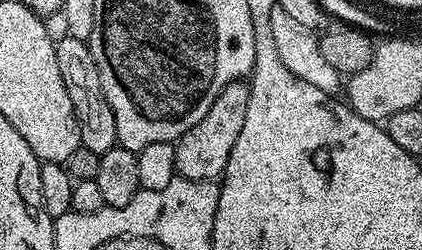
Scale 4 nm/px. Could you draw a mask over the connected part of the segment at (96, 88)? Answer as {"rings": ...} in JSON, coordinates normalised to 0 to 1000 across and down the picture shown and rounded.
{"rings":[[[152,136],[130,156],[135,260],[145,276],[145,324],[154,324],[154,356],[164,356],[164,388],[173,404],[178,464],[187,488],[192,580],[230,620],[258,612],[282,564],[277,548],[277,484],[268,484],[268,436],[258,436],[249,372],[239,356],[239,308],[230,292],[230,244],[220,244],[213,168]]]}

